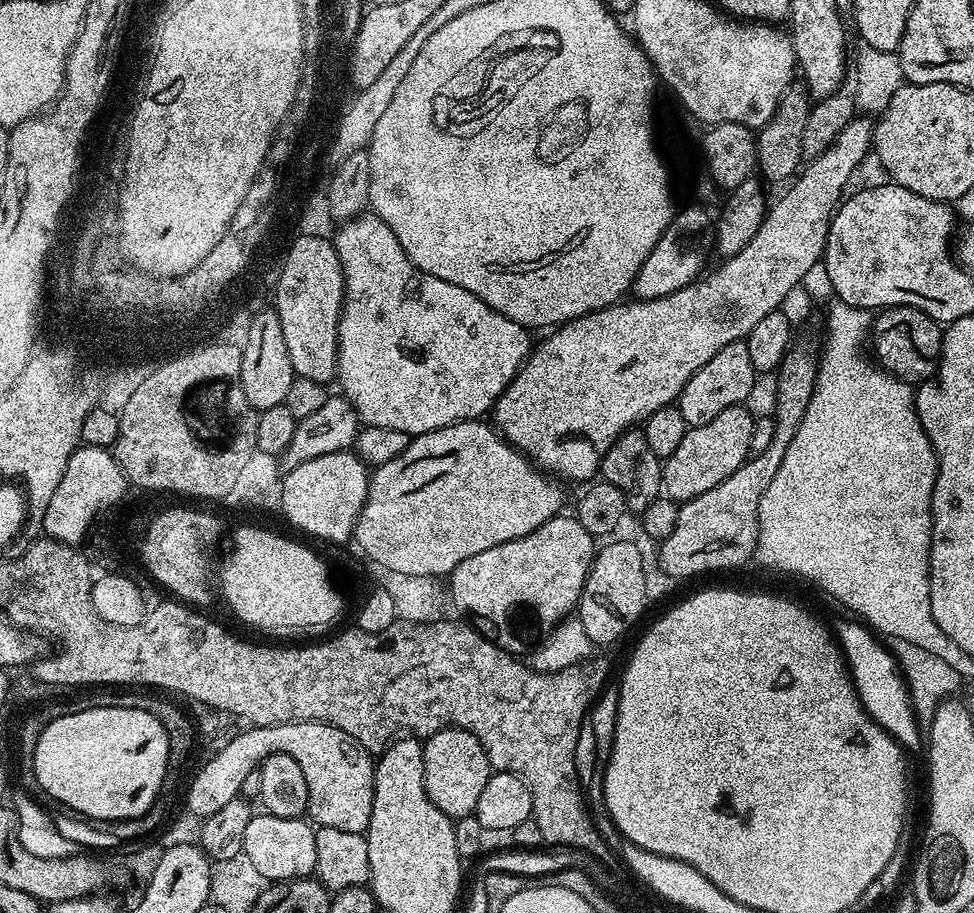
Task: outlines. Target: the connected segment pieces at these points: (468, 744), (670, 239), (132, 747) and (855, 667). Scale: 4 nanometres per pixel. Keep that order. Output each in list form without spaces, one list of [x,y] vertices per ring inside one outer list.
[[[455,726],[442,728],[423,741],[424,749],[424,785],[426,794],[442,814],[452,817],[453,821],[471,816],[478,806],[478,797],[482,794],[486,782],[493,774],[492,763],[486,750],[474,734]]]
[[[691,202],[681,207],[673,216],[670,226],[658,238],[654,250],[646,257],[646,262],[638,270],[630,289],[637,300],[653,300],[666,298],[666,294],[674,294],[674,290],[682,290],[682,286],[692,283],[705,271],[704,263],[708,260],[708,248],[714,244],[714,220],[707,207]]]
[[[99,707],[60,716],[42,730],[33,758],[33,774],[39,791],[89,820],[128,820],[150,810],[161,795],[160,787],[168,767],[168,739],[162,722],[154,714],[137,708]]]
[[[852,618],[847,619],[836,621],[832,625],[832,632],[844,654],[845,663],[850,669],[853,684],[864,708],[871,719],[905,751],[916,752],[919,748],[921,751],[922,732],[918,730],[920,724],[912,709],[908,689],[896,659],[867,625]]]

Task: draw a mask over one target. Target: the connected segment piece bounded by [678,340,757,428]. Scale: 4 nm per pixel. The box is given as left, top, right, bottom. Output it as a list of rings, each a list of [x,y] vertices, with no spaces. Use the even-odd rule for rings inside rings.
[[[744,340],[730,342],[730,346],[722,346],[690,382],[682,390],[678,401],[678,407],[682,418],[686,418],[689,428],[694,426],[706,426],[706,422],[712,421],[716,415],[722,414],[722,410],[730,410],[730,406],[744,404],[750,390],[753,389],[757,372],[754,370],[754,362],[750,362],[750,350]]]

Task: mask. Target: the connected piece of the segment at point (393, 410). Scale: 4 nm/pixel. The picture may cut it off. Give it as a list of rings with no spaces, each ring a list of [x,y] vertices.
[[[361,214],[355,220],[345,223],[334,235],[338,262],[344,267],[344,305],[340,311],[338,322],[338,362],[336,363],[336,380],[340,384],[339,391],[354,406],[360,416],[361,425],[370,428],[385,428],[386,430],[402,430],[409,438],[421,436],[434,430],[442,430],[451,424],[463,420],[478,420],[485,414],[491,413],[496,407],[496,400],[504,391],[511,380],[516,377],[520,367],[528,359],[528,353],[534,347],[529,329],[518,322],[498,314],[482,298],[470,294],[470,290],[462,290],[462,286],[446,282],[442,278],[434,278],[422,270],[418,270],[408,261],[406,250],[402,250],[402,242],[394,238],[394,230],[382,222],[375,214]]]

